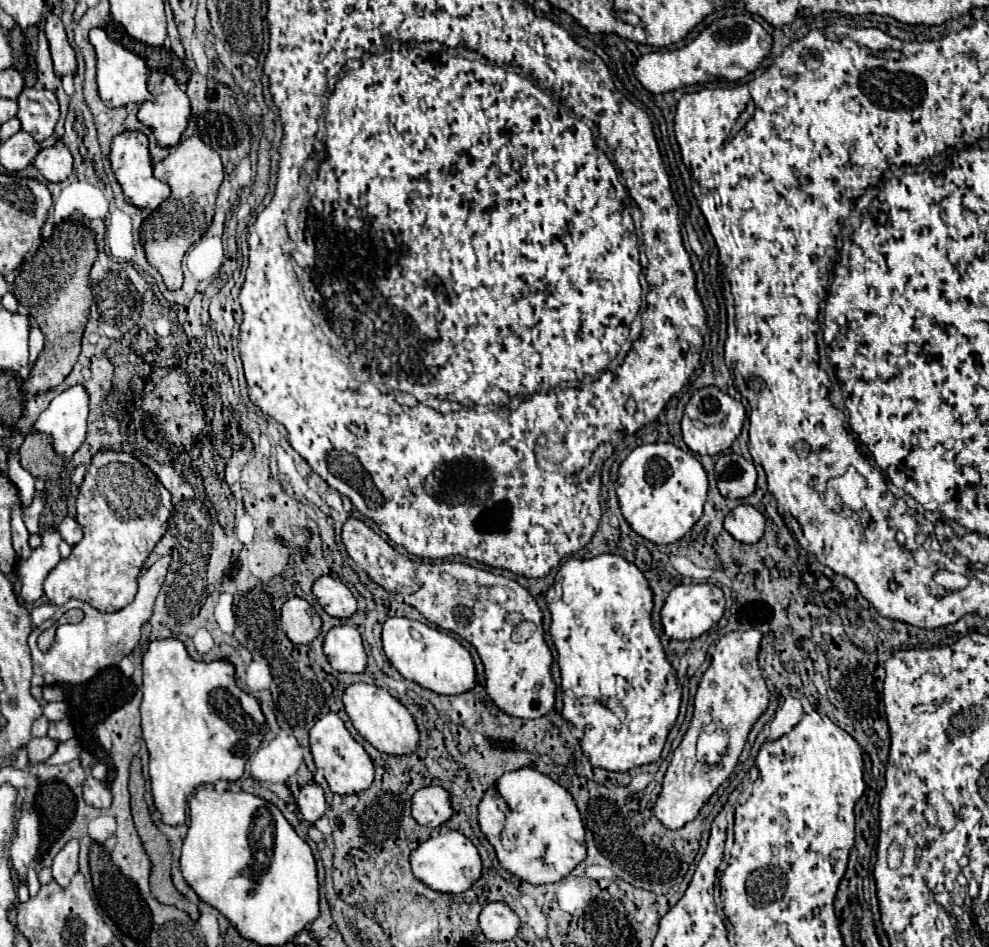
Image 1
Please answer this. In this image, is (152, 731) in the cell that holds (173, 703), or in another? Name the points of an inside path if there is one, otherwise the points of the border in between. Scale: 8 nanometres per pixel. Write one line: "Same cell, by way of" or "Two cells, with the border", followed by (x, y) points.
Same cell, by way of (156, 719)

